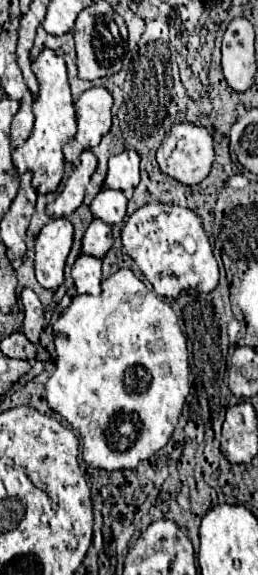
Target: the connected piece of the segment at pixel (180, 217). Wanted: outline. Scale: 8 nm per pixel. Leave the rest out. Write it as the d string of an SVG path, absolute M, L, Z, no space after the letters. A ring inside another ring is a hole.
M163 203L143 205L123 225L121 241L125 253L137 263L155 293L163 297L179 297L189 289L209 293L219 283L219 269L209 237L201 227L201 219L191 209Z

